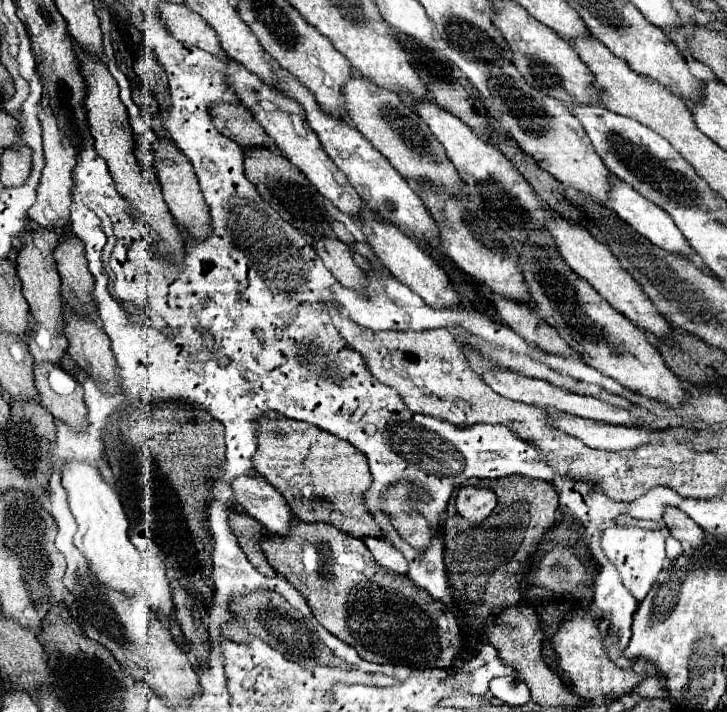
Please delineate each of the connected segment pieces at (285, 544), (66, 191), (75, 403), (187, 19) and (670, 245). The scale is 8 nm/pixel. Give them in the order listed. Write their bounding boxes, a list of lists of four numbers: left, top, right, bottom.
[[261,521,461,669],[29,109,77,229],[35,363,87,431],[159,3,227,59],[609,177,693,257]]

